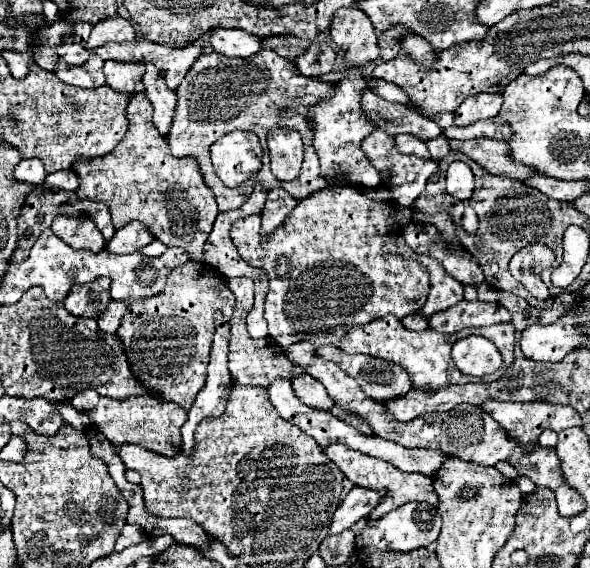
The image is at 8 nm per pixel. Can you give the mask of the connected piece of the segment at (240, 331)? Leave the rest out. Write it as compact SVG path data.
M229 278L229 290L235 294L235 310L231 316L231 340L229 340L229 370L235 384L251 384L251 386L269 386L275 378L289 378L293 364L285 358L283 348L277 346L271 338L255 340L245 330L245 316L253 304L253 280L251 278Z

